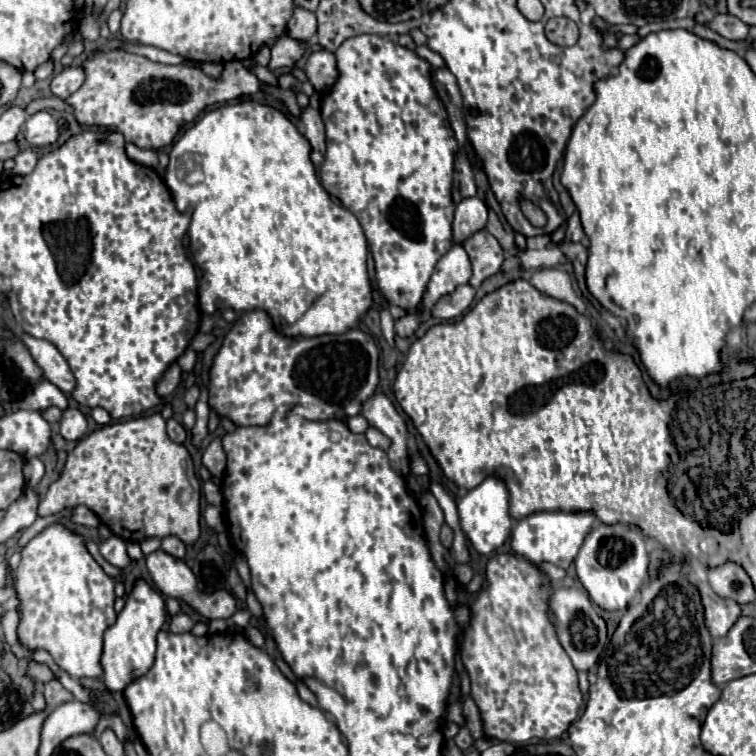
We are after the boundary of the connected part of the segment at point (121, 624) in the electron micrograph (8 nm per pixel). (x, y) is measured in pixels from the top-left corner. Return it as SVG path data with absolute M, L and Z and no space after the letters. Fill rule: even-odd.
M144 580L134 584L132 594L126 598L124 610L118 614L114 626L104 632L104 652L100 658L102 664L102 680L110 694L124 692L128 684L142 678L154 664L154 650L156 650L156 634L166 620L164 600L162 596L152 590Z

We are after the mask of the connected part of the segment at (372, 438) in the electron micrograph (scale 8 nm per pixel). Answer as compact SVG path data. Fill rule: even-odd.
M368 428L366 430L366 438L368 442L374 446L374 448L380 448L380 450L388 450L390 448L390 440L386 436L382 436L382 432L378 432L376 428Z

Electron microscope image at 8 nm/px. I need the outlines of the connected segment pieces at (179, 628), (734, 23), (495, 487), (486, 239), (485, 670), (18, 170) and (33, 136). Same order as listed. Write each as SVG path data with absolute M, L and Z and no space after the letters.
M182 612L172 616L172 620L170 620L170 632L174 632L174 634L190 632L192 626L194 626L194 620L188 614L182 614Z
M718 14L708 22L708 28L712 28L714 32L718 32L720 36L728 38L728 40L746 40L748 38L748 26L744 22L740 22L736 16L732 14Z
M486 478L480 486L470 490L460 502L458 502L458 516L460 516L460 528L464 536L470 540L474 550L478 554L490 554L498 546L504 544L504 540L510 536L510 516L508 516L508 490L502 480Z
M478 230L470 238L466 238L462 242L462 246L466 248L466 252L472 260L472 270L474 270L468 284L478 288L488 276L492 276L500 270L500 266L504 262L504 250L488 230Z
M498 554L486 564L486 588L472 606L472 618L462 640L462 662L472 682L470 696L480 708L486 738L496 738L500 742L524 742L530 738L554 740L560 738L578 718L584 700L578 688L578 672L558 642L550 618L552 594L554 588L550 580L524 558Z
M22 150L16 158L16 166L14 166L14 174L30 174L32 170L34 170L34 166L36 166L36 162L38 162L38 154L36 152L32 152L32 150Z
M36 112L34 116L28 118L24 134L32 146L50 146L58 142L60 128L58 122L48 112Z

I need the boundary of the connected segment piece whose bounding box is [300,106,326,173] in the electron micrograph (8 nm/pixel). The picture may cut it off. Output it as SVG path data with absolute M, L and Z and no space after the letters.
M308 106L302 112L300 120L304 122L304 128L306 128L304 136L312 144L312 160L314 160L314 166L318 173L320 166L324 164L324 158L326 158L326 132L324 132L324 122L322 122L320 110Z

